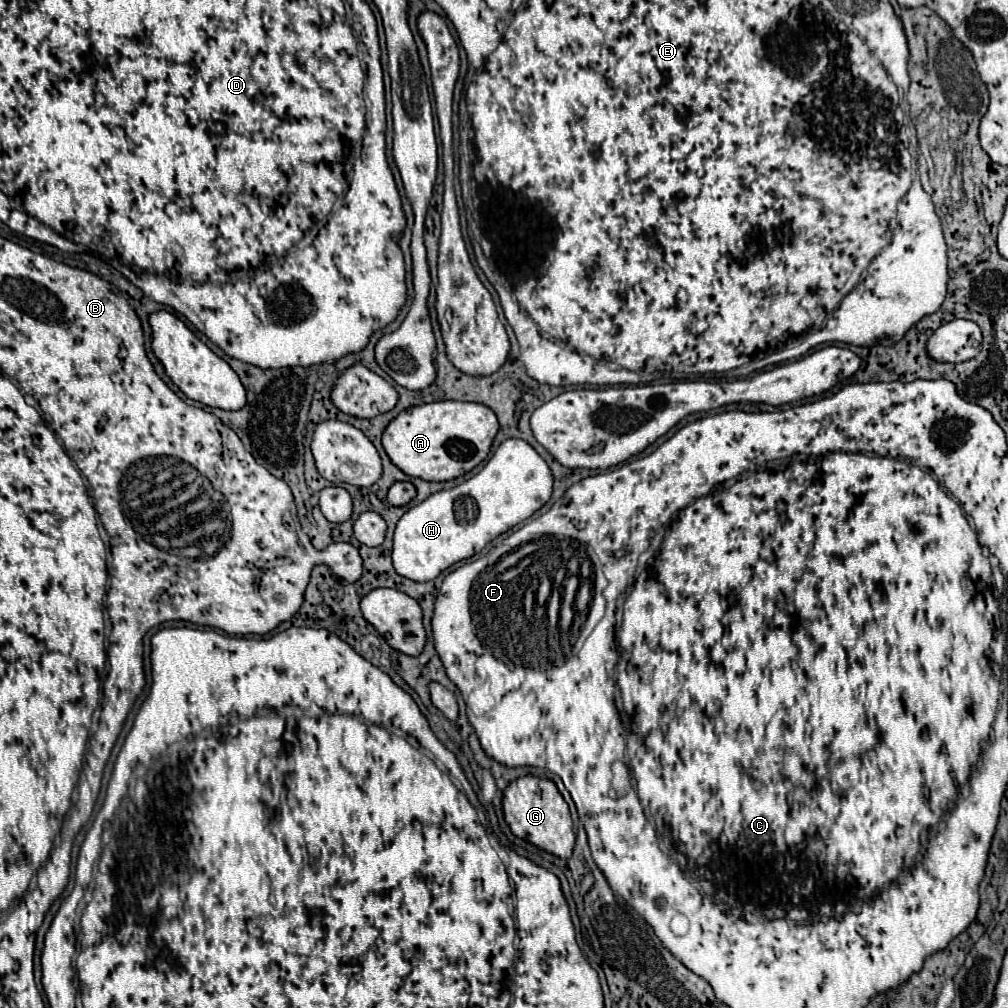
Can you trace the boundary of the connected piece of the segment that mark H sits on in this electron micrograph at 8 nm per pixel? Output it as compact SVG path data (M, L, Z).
M520 438L504 440L486 466L466 482L428 496L396 524L394 570L414 582L434 580L448 566L478 554L492 538L540 510L552 494L552 472L540 454Z

